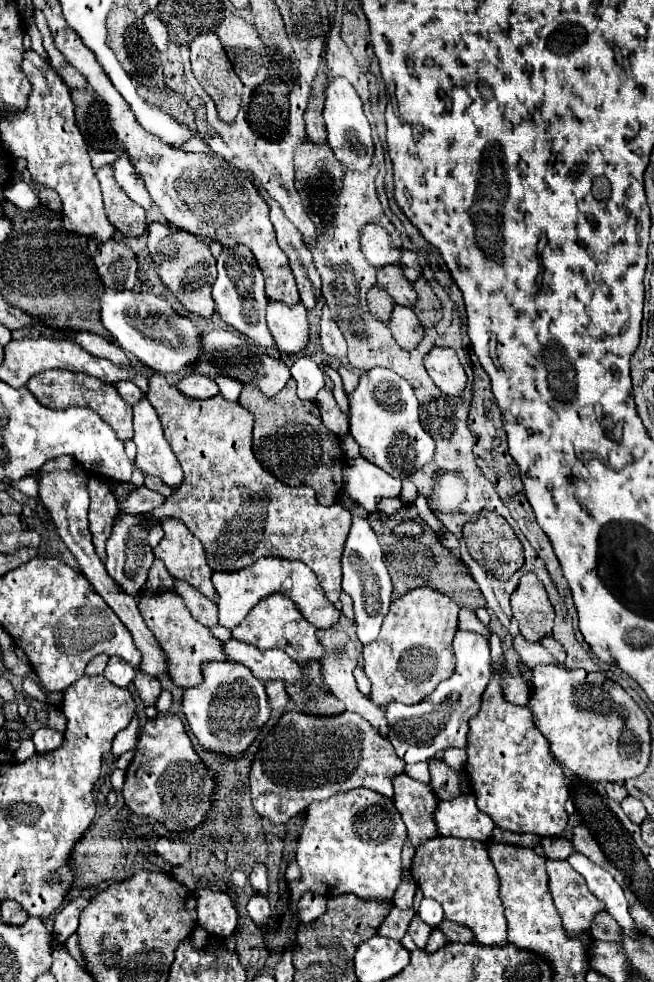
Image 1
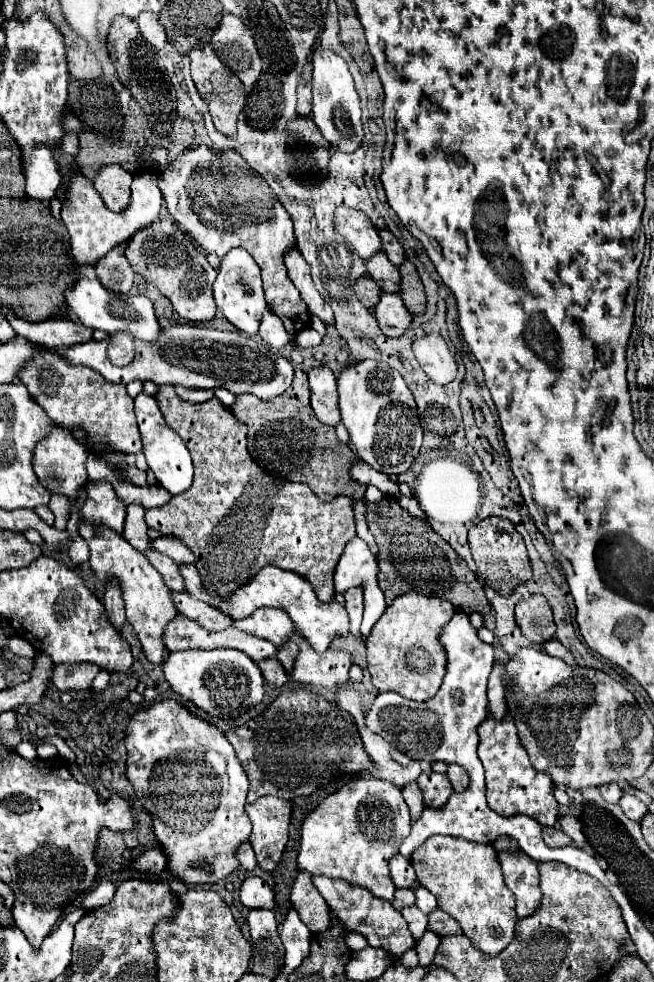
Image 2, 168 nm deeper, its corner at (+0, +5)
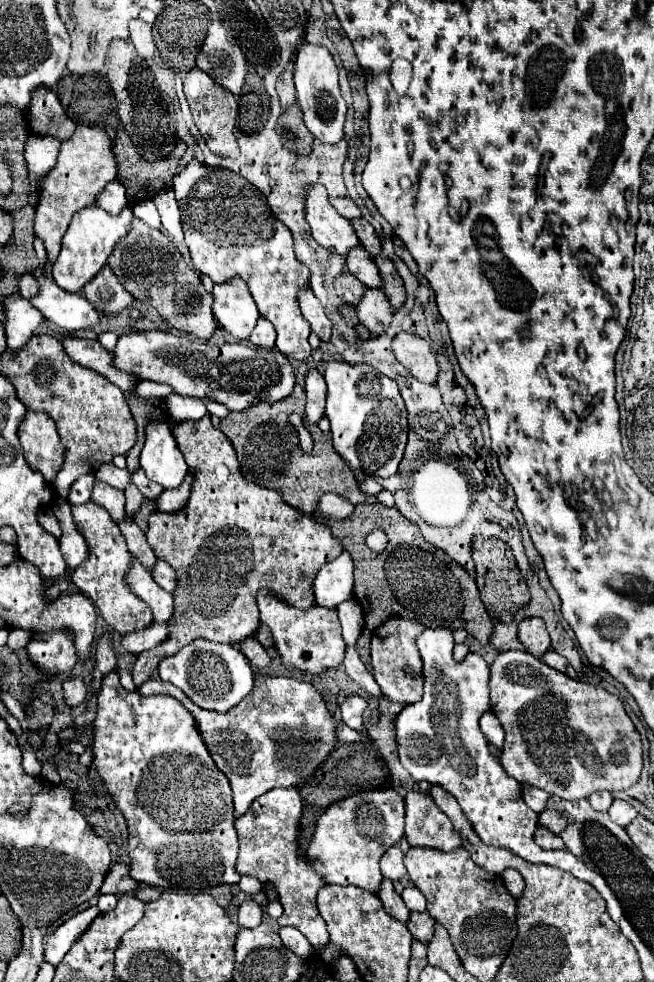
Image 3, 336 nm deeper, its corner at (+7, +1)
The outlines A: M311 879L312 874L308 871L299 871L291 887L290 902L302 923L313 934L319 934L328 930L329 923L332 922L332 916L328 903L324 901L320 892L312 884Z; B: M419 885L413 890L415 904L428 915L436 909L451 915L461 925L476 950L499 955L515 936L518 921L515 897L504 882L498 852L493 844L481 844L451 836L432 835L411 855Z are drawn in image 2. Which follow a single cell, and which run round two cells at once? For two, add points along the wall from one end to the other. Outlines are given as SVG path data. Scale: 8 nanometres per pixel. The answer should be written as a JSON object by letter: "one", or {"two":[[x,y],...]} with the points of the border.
{"A":"one","B":{"two":[[419,884],[435,898],[438,908]]}}

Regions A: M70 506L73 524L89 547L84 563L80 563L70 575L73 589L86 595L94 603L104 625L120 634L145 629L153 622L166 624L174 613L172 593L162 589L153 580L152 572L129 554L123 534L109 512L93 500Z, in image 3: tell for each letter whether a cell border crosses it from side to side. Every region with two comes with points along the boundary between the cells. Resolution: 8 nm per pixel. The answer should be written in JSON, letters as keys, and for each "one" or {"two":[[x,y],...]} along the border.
{"A":{"two":[[132,556],[124,575],[124,583],[148,606],[153,621]]}}

